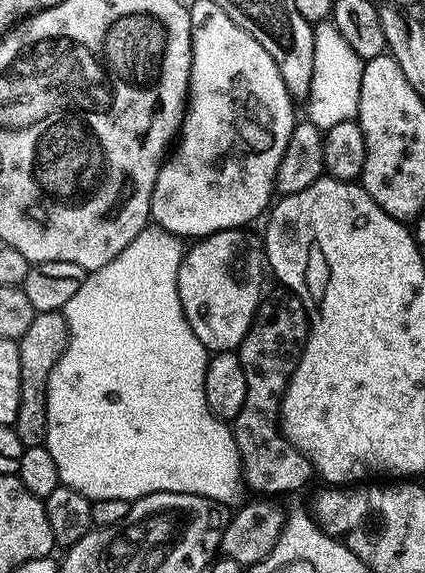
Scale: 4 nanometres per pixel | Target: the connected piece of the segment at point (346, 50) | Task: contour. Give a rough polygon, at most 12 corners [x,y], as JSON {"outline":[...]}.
{"outline":[[333,21],[313,26],[308,121],[356,119],[365,62]]}

